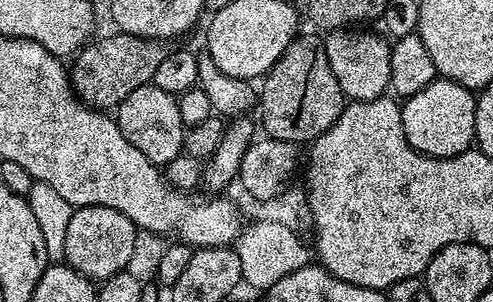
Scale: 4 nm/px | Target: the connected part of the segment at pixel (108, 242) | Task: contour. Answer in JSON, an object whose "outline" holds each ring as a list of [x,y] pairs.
{"outline":[[[106,207],[76,208],[67,225],[64,262],[75,269],[84,279],[104,281],[115,277],[130,266],[133,254],[137,251],[139,229],[119,209]]]}

